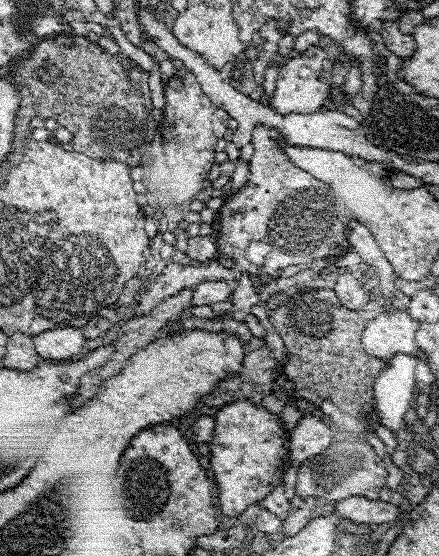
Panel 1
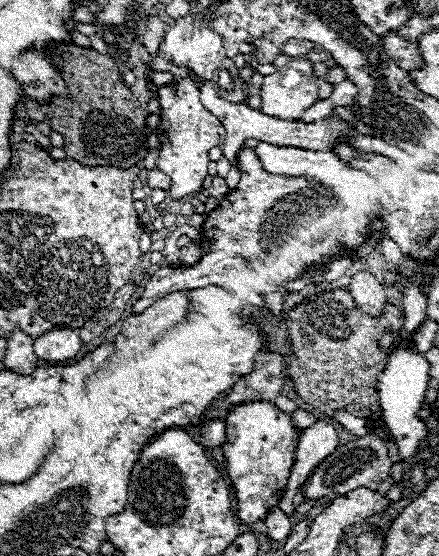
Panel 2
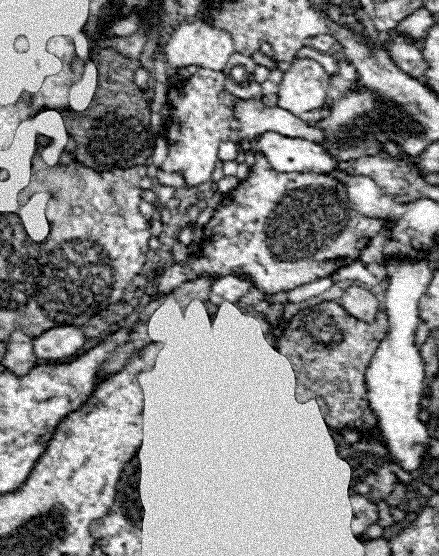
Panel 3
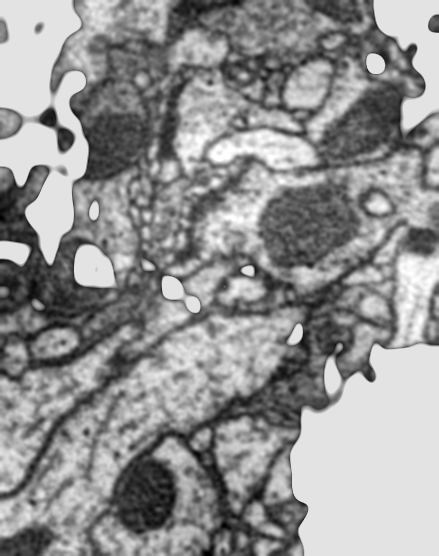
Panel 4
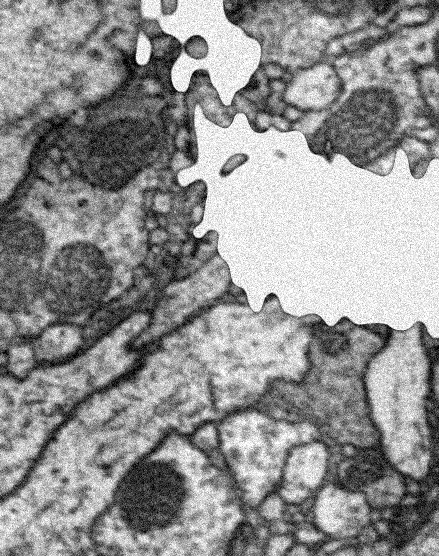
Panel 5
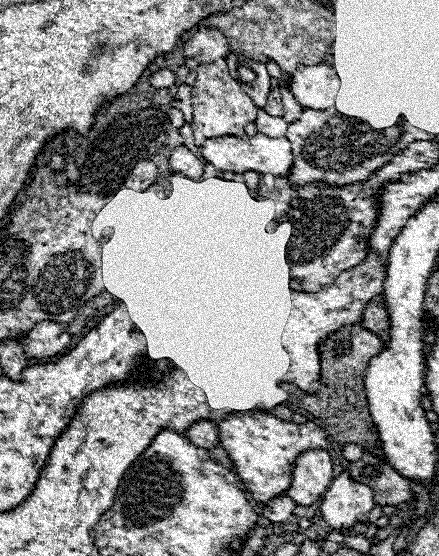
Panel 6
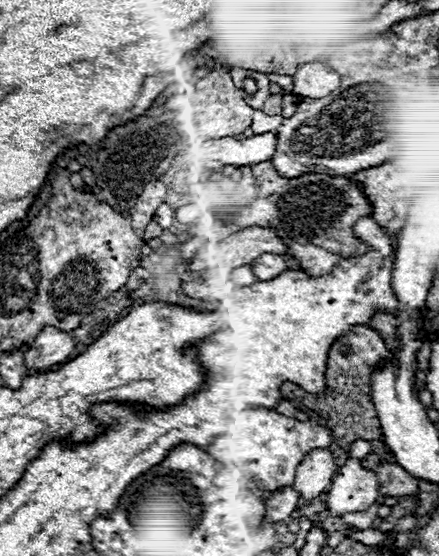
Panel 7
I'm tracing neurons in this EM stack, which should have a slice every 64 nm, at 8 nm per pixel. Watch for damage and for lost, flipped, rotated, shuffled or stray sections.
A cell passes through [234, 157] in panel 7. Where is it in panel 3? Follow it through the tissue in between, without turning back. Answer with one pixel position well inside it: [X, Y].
[284, 154]

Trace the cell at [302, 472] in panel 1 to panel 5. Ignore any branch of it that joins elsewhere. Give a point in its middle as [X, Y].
[368, 473]

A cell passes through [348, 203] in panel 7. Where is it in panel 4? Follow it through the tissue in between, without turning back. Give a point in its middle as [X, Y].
[296, 226]

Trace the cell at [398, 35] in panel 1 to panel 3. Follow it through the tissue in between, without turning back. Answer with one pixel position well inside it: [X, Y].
[409, 59]

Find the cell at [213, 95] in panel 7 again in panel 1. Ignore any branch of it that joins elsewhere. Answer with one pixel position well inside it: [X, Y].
[192, 125]

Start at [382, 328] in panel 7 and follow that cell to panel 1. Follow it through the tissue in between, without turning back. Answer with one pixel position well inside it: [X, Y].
[349, 290]

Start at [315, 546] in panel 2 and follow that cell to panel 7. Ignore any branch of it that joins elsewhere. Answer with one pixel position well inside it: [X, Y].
[353, 489]

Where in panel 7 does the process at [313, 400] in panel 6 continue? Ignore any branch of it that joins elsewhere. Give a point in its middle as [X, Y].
[348, 405]

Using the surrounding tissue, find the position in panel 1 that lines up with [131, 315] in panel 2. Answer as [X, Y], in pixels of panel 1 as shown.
[142, 310]

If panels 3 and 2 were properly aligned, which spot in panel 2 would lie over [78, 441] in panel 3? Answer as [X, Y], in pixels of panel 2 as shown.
[89, 435]

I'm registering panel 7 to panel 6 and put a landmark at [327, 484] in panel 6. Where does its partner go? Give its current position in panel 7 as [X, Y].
[330, 476]

